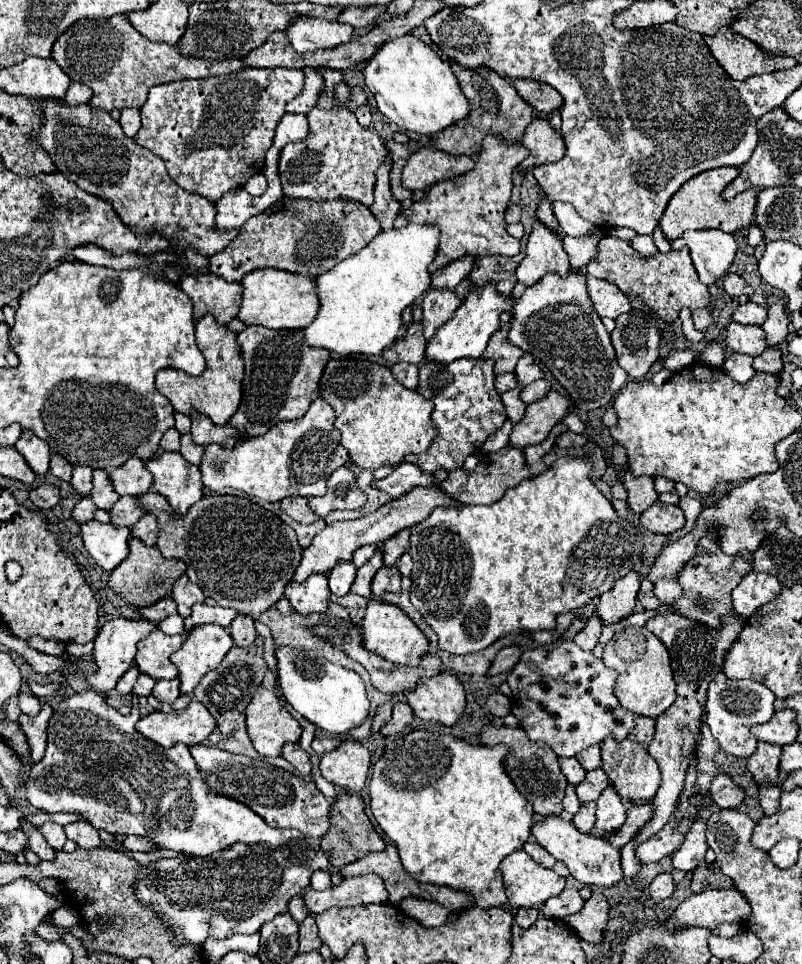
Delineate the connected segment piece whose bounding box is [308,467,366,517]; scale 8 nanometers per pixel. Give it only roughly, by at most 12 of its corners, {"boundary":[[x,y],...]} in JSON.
{"boundary":[[340,467],[330,475],[326,495],[308,503],[316,515],[360,509],[366,495],[354,473]]}

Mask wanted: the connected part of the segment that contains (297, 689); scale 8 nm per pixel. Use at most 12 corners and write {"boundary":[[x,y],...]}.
{"boundary":[[274,647],[278,687],[332,735],[366,719],[360,675],[316,653]]}

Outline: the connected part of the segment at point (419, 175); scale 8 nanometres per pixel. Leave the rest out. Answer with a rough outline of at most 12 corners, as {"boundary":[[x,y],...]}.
{"boundary":[[420,149],[402,169],[402,185],[426,191],[474,167],[472,157]]}

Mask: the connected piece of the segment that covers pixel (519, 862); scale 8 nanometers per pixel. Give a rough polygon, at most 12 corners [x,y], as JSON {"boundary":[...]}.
{"boundary":[[526,851],[500,863],[508,903],[536,907],[564,889],[564,877]]}

